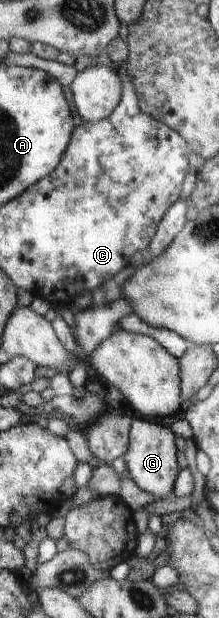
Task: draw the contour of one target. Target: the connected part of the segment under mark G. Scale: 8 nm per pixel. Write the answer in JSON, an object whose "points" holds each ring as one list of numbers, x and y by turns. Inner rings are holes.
{"points":[[132,418,130,426,130,442,124,459,126,462,126,470,129,476,133,479,133,482,153,494,155,498,160,500,165,499,167,494,173,493,175,489,175,478,177,478,177,448,175,448,175,442,173,442,173,432,169,428,163,428,163,426,157,426,157,424,151,424,151,422,145,422,145,420,137,420]]}

